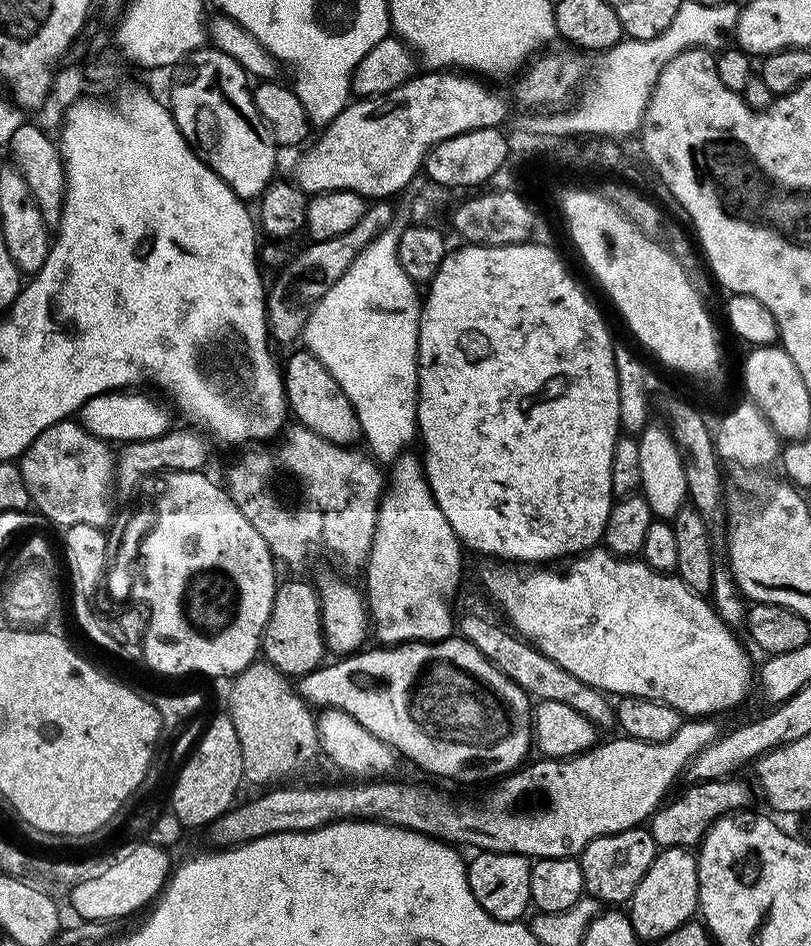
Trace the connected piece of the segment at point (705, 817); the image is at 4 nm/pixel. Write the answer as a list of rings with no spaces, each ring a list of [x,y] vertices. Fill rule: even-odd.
[[[736,779],[692,782],[681,796],[673,795],[667,802],[662,803],[650,817],[650,831],[657,849],[695,849],[704,841],[704,836],[714,821],[747,809],[744,807],[751,802],[753,789],[748,789],[742,781]]]

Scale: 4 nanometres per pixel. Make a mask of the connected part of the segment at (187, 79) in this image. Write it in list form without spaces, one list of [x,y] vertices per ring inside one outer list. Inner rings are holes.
[[[203,46],[180,61],[171,69],[170,74],[172,74],[170,111],[172,117],[176,119],[178,130],[186,138],[186,142],[192,146],[197,156],[208,167],[214,169],[218,178],[222,178],[222,182],[226,182],[226,186],[234,190],[236,196],[245,202],[255,201],[267,190],[277,175],[278,146],[262,114],[258,114],[256,98],[250,84],[248,88],[248,82],[250,82],[248,72],[234,58],[228,57],[213,46]]]

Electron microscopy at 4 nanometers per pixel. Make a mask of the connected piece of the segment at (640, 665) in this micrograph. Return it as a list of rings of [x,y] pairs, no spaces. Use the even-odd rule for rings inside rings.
[[[600,548],[579,555],[573,559],[564,570],[548,570],[546,566],[527,570],[525,567],[504,562],[490,562],[480,572],[480,580],[485,590],[508,616],[516,631],[523,639],[529,641],[537,650],[550,658],[566,672],[586,683],[601,693],[616,692],[621,696],[645,696],[648,700],[660,700],[672,708],[677,708],[684,718],[716,718],[719,712],[728,712],[736,708],[748,696],[748,691],[754,688],[754,664],[748,661],[742,645],[732,634],[733,629],[721,620],[716,609],[705,597],[694,594],[675,574],[665,574],[653,571],[645,563],[636,558],[617,558],[611,552]]]

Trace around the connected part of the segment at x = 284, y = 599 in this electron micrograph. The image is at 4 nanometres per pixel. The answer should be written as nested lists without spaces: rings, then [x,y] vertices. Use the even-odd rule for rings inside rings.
[[[281,579],[276,585],[272,609],[264,627],[262,656],[289,678],[299,678],[321,667],[326,656],[324,627],[320,621],[320,600],[315,587],[304,580]]]

